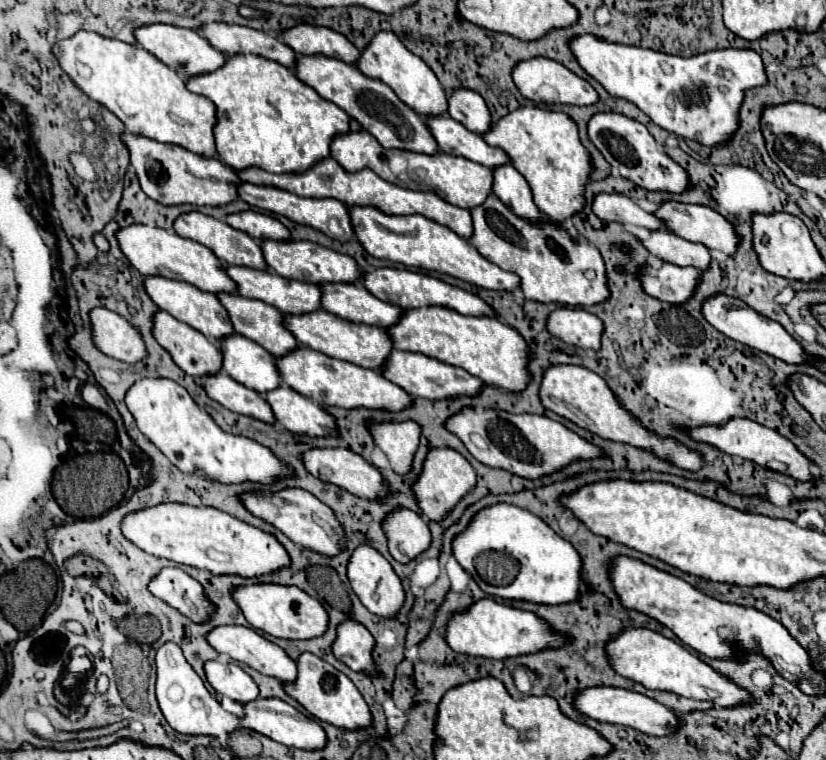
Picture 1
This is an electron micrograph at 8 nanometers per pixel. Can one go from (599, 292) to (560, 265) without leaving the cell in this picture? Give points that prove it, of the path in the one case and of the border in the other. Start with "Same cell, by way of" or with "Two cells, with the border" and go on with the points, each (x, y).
Same cell, by way of (588, 300)

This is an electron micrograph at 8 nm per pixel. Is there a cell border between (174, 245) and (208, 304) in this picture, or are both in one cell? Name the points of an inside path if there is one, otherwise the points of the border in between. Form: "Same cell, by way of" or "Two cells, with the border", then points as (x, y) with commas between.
Two cells, with the border (145, 276), (161, 276), (167, 279), (174, 279), (175, 281), (185, 281), (185, 283), (194, 285), (201, 291), (218, 296)

